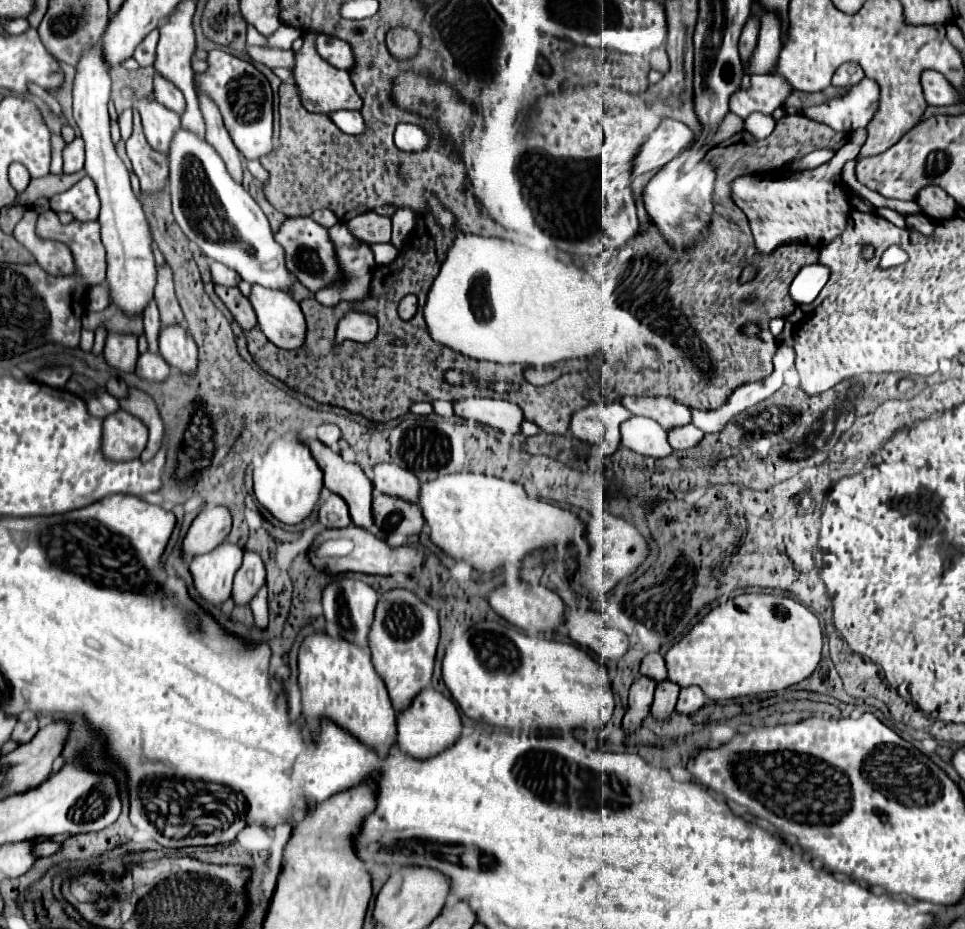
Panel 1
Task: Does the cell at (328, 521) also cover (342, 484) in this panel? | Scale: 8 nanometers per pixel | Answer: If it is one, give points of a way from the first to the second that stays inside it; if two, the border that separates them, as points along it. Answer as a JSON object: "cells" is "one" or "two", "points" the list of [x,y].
{"cells":"two","points":[[331,492],[335,493],[336,495],[340,495],[340,497],[342,497],[342,499],[344,499],[344,501],[348,504],[351,521]]}

